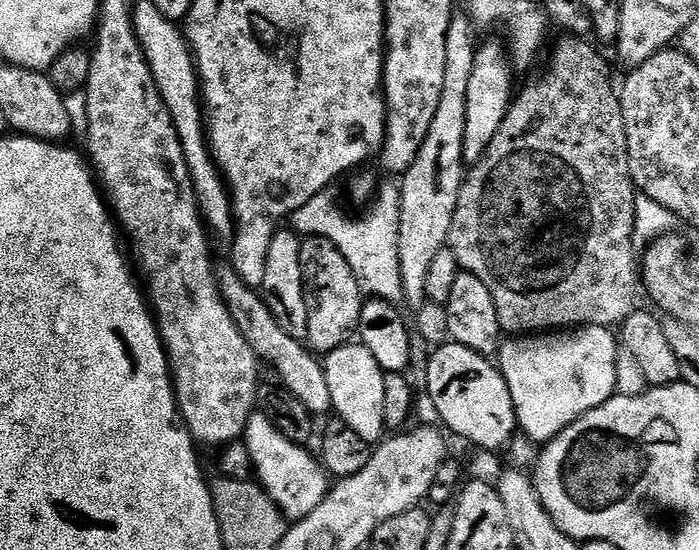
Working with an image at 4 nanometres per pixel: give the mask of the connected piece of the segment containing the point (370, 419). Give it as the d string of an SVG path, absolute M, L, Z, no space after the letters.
M359 342L343 344L338 350L327 353L323 357L326 383L330 386L330 398L332 399L332 412L355 430L357 434L370 446L375 446L385 439L386 429L382 418L382 406L384 405L385 371L378 366L374 354L366 350Z

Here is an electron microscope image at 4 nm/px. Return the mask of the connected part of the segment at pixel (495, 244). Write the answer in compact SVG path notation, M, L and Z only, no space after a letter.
M569 34L561 35L561 40L557 42L556 49L552 52L552 57L548 60L548 69L541 74L537 80L532 80L524 89L515 93L512 105L508 107L506 118L502 122L502 126L498 126L498 134L494 134L494 138L490 142L490 146L484 154L482 154L477 164L471 165L467 169L464 185L460 188L458 194L458 206L454 210L454 222L450 222L450 234L448 235L447 248L454 254L454 258L458 258L461 269L470 274L474 274L474 278L478 278L486 286L486 290L490 294L490 298L496 307L498 314L498 322L500 323L501 333L504 334L539 334L547 333L549 330L567 330L579 328L581 325L592 325L594 327L604 327L611 329L613 326L619 326L632 312L637 311L636 304L636 288L638 292L638 245L636 242L636 202L638 193L636 184L632 181L630 174L630 158L628 157L628 139L626 138L626 122L622 118L622 106L617 89L612 88L612 76L608 73L608 64L600 57L601 49L597 47L591 39L582 36L571 36Z

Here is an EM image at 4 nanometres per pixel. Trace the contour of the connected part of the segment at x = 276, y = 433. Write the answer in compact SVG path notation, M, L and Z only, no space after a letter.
M253 414L243 434L244 445L250 450L255 479L268 497L283 510L289 521L306 518L326 498L330 487L330 477L324 471L323 463L307 451L305 445L288 440L263 414Z

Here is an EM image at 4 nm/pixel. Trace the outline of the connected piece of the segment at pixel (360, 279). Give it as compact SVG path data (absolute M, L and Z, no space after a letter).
M384 182L376 190L372 208L360 218L352 218L340 206L337 196L327 188L315 195L290 218L293 231L300 236L326 237L342 251L342 256L354 270L355 280L365 297L399 303L402 290L401 262L398 255L398 233L401 221L401 194L399 185Z

